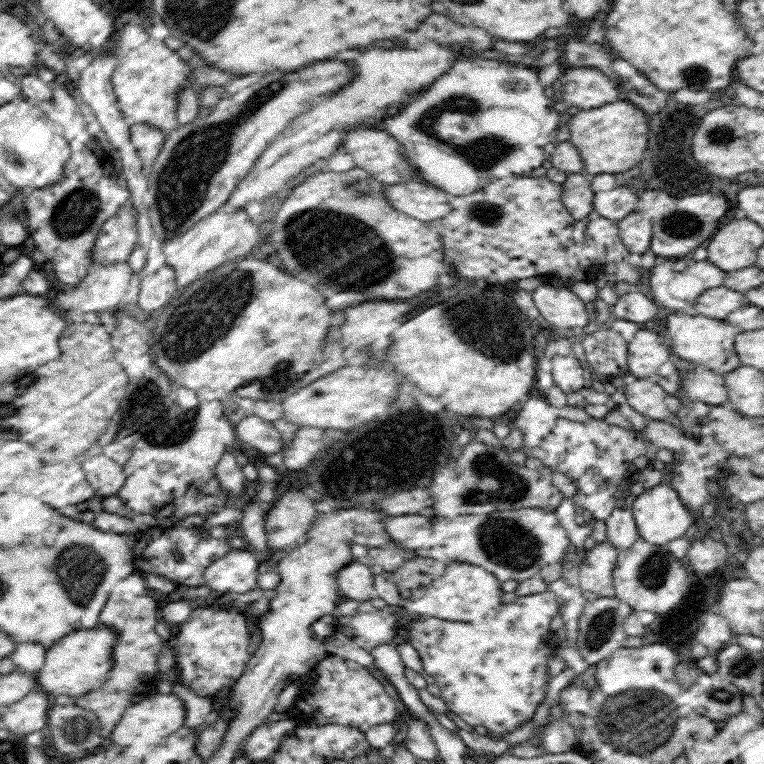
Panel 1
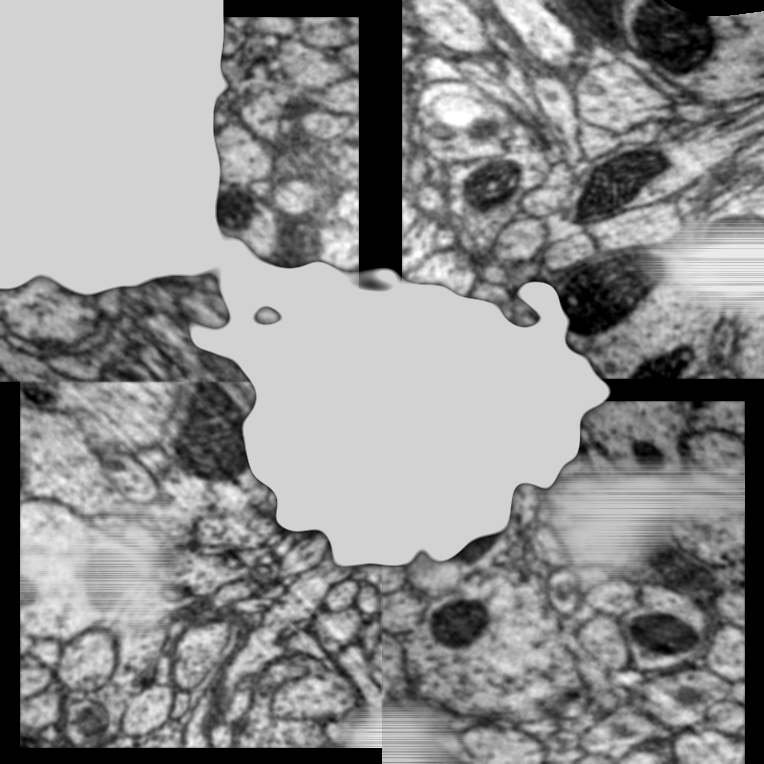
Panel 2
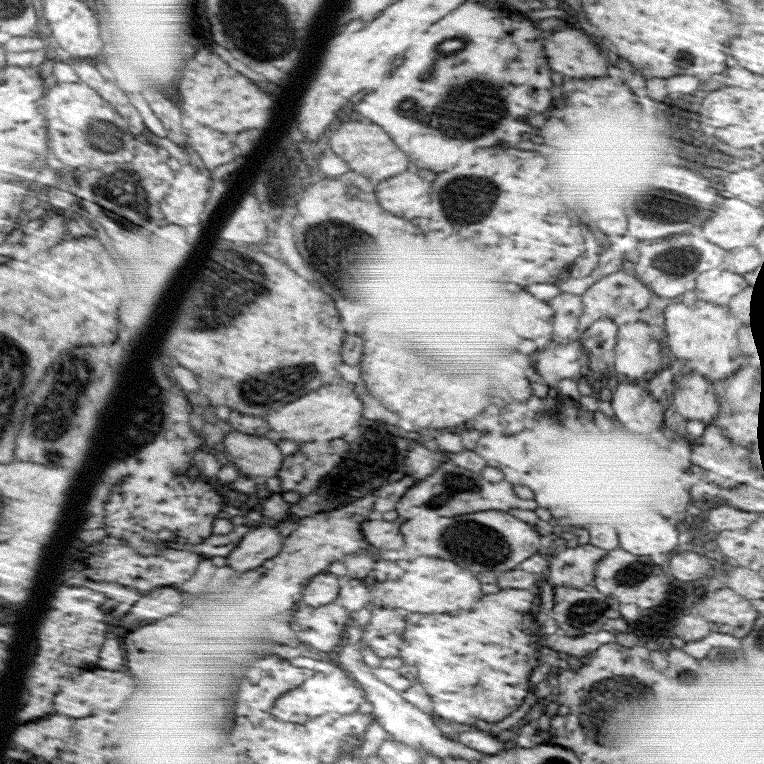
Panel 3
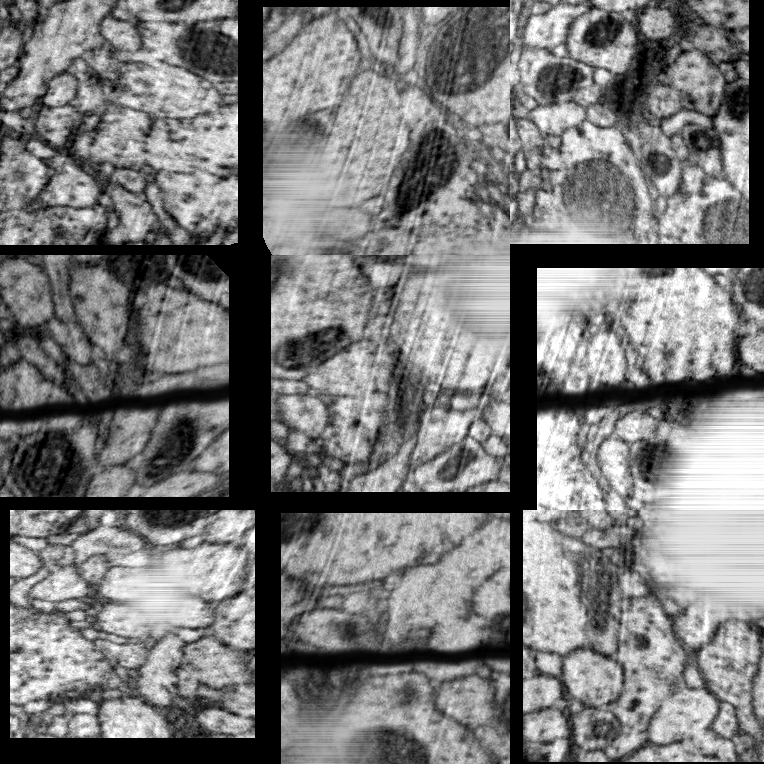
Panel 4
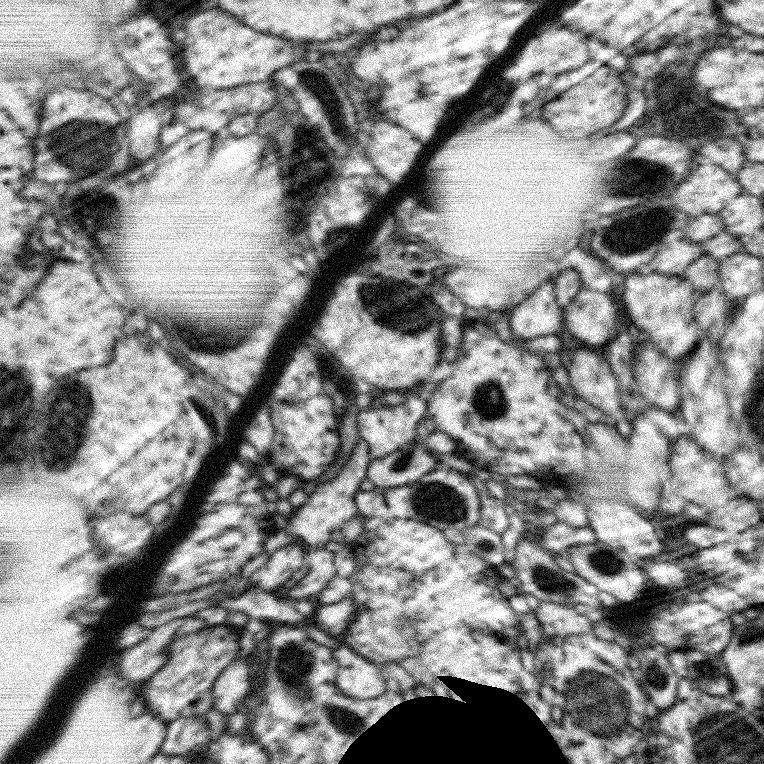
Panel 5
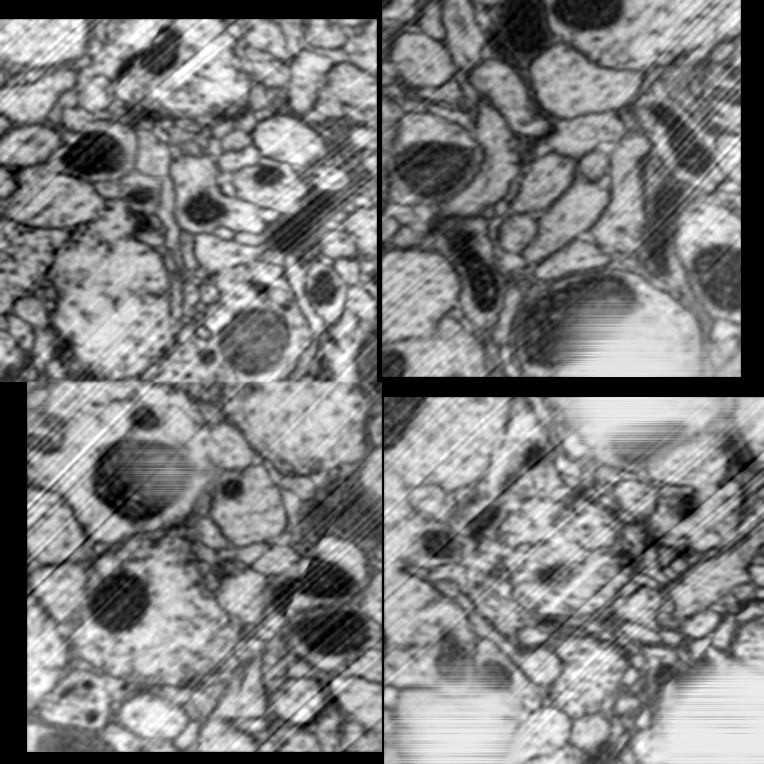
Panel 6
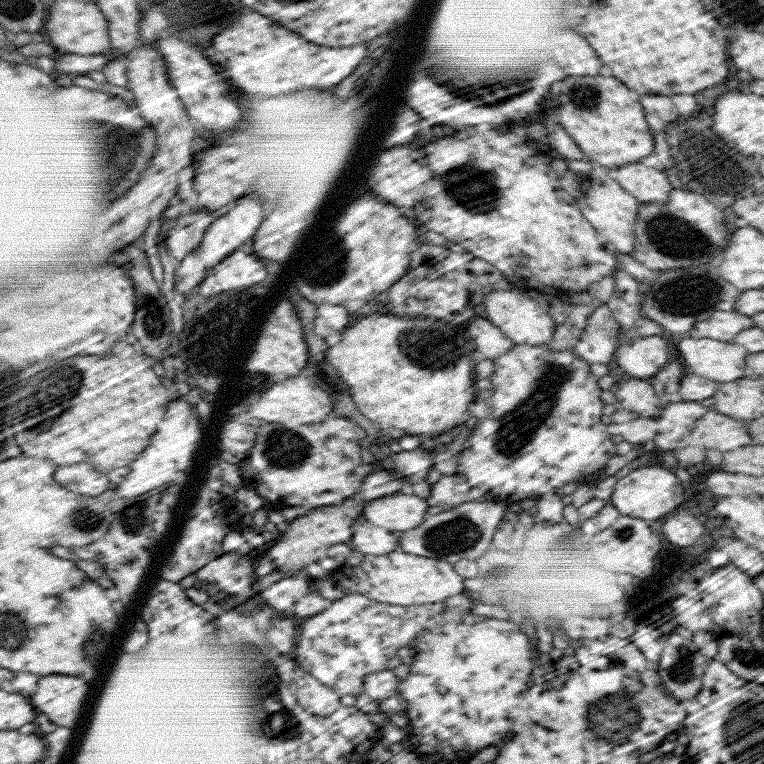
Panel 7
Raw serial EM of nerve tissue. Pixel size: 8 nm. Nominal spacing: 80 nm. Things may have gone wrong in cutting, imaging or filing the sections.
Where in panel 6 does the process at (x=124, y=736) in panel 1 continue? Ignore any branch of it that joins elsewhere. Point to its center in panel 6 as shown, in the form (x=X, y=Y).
(x=545, y=730)

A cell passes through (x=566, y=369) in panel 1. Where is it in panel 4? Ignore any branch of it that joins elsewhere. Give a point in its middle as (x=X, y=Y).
(x=60, y=587)

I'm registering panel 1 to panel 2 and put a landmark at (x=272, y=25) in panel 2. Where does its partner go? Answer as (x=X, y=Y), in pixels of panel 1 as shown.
(x=703, y=393)

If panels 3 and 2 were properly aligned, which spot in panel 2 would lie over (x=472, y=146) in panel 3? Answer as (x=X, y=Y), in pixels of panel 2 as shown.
(x=471, y=567)

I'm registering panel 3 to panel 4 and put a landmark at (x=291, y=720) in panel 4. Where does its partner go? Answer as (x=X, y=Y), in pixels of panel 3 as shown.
(x=253, y=214)

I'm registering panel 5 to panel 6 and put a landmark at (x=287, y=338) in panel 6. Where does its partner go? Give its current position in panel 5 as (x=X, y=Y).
(x=626, y=712)

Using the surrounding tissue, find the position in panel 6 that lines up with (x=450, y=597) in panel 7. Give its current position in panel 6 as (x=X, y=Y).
(x=93, y=220)

